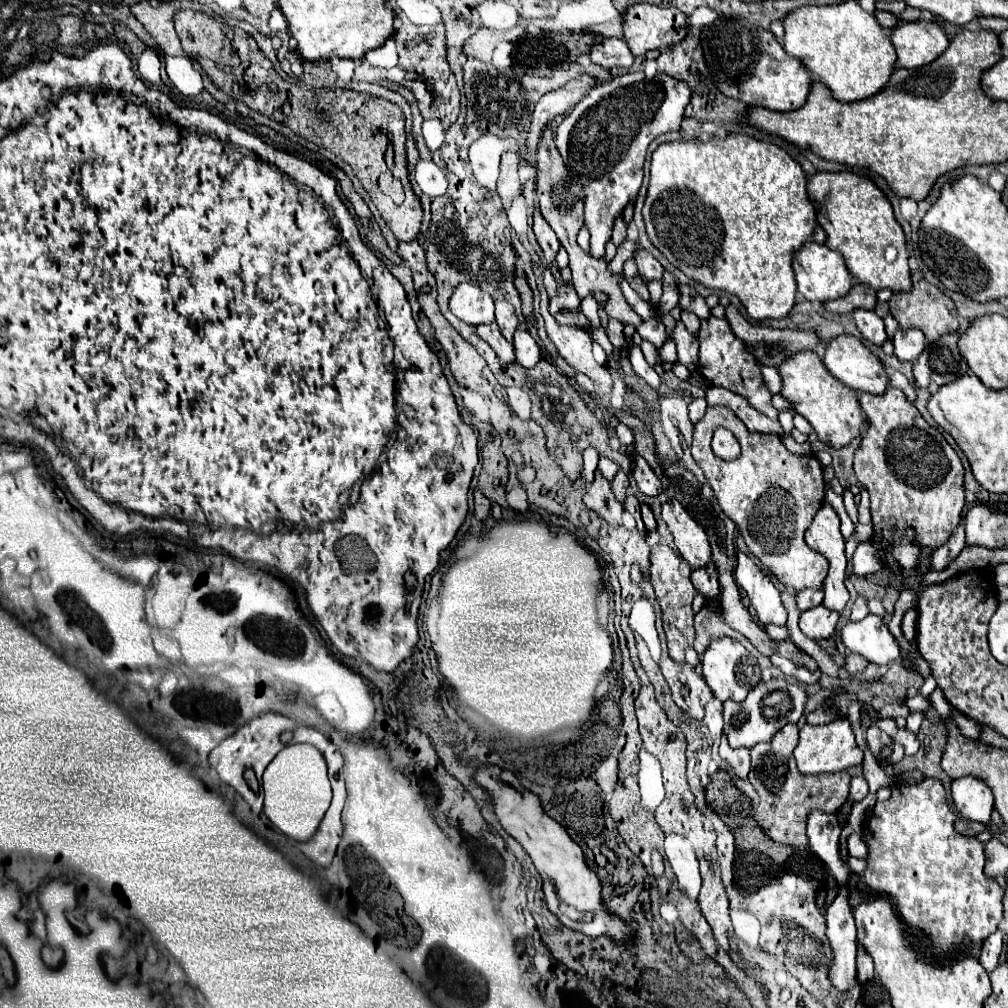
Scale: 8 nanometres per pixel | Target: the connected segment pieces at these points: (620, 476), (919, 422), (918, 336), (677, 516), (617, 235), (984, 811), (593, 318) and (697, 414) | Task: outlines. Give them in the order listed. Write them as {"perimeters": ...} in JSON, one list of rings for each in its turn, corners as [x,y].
{"perimeters":[[[[618,472],[616,478],[612,480],[612,492],[614,492],[616,500],[624,502],[624,498],[626,498],[626,488],[628,488],[628,476],[626,476],[624,472]]],[[[890,386],[882,396],[862,394],[860,404],[870,420],[870,426],[862,440],[862,446],[854,456],[854,472],[858,482],[870,492],[872,522],[876,534],[882,534],[884,524],[898,524],[900,528],[914,528],[922,546],[938,548],[938,544],[944,544],[950,532],[962,522],[964,468],[958,454],[938,432],[938,428],[932,428],[920,416],[916,406],[906,400],[902,390]]],[[[900,328],[894,334],[892,344],[894,344],[894,354],[900,360],[916,360],[924,350],[924,334],[918,328],[908,328],[908,330]]],[[[676,498],[662,504],[662,520],[668,524],[670,532],[674,534],[676,548],[680,550],[682,558],[692,566],[692,570],[708,564],[710,560],[708,536],[704,528],[690,518],[686,508]]],[[[616,216],[616,224],[614,224],[614,230],[612,230],[612,242],[614,242],[616,246],[620,246],[620,244],[624,242],[624,238],[626,238],[626,228],[628,228],[628,224],[624,222],[624,218],[622,218],[622,216]]],[[[974,776],[956,778],[952,782],[952,798],[958,814],[972,822],[990,822],[990,812],[994,808],[994,796],[988,784]]],[[[591,292],[583,300],[581,300],[581,310],[590,322],[587,330],[593,330],[600,326],[600,318],[598,315],[599,306],[593,295],[594,293]]],[[[698,398],[698,400],[694,400],[694,402],[690,402],[690,420],[692,422],[698,422],[702,416],[704,416],[704,412],[706,412],[706,408],[708,408],[708,404],[706,404],[706,400],[704,398]]]]}

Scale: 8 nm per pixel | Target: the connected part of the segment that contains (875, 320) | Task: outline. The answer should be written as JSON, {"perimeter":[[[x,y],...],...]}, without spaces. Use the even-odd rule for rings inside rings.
{"perimeter":[[[856,310],[856,312],[852,312],[852,318],[856,320],[856,326],[866,340],[874,342],[876,346],[882,346],[888,340],[884,320],[880,316],[876,316],[876,312]]]}

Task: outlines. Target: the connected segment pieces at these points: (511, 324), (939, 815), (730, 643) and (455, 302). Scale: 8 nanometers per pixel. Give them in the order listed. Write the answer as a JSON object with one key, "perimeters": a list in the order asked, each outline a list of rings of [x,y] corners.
{"perimeters":[[[[496,300],[496,322],[500,324],[500,330],[502,330],[504,338],[512,340],[514,332],[518,328],[518,318],[514,314],[512,304],[508,304],[506,300]]],[[[924,778],[920,784],[904,785],[895,783],[891,787],[890,800],[876,802],[866,822],[868,842],[868,866],[862,874],[864,882],[874,890],[894,900],[898,914],[910,928],[918,928],[930,938],[934,950],[944,954],[956,948],[966,938],[982,944],[992,932],[996,932],[1004,916],[1004,888],[996,878],[984,874],[984,844],[976,838],[968,838],[956,832],[956,814],[950,810],[946,790],[940,780]]],[[[722,636],[710,642],[710,646],[700,658],[700,664],[702,664],[702,674],[704,674],[706,684],[710,686],[710,690],[720,702],[726,702],[726,700],[740,702],[756,686],[756,682],[760,682],[760,666],[756,658],[740,642],[728,636]]],[[[460,284],[450,300],[452,312],[470,326],[494,320],[494,300],[474,284]]]]}

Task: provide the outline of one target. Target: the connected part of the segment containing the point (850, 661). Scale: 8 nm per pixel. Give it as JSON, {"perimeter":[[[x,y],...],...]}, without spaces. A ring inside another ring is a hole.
{"perimeter":[[[846,654],[846,658],[844,658],[844,670],[848,672],[848,674],[858,674],[858,672],[862,672],[862,670],[866,670],[866,666],[868,666],[870,662],[866,660],[866,658],[862,658],[860,654]]]}

